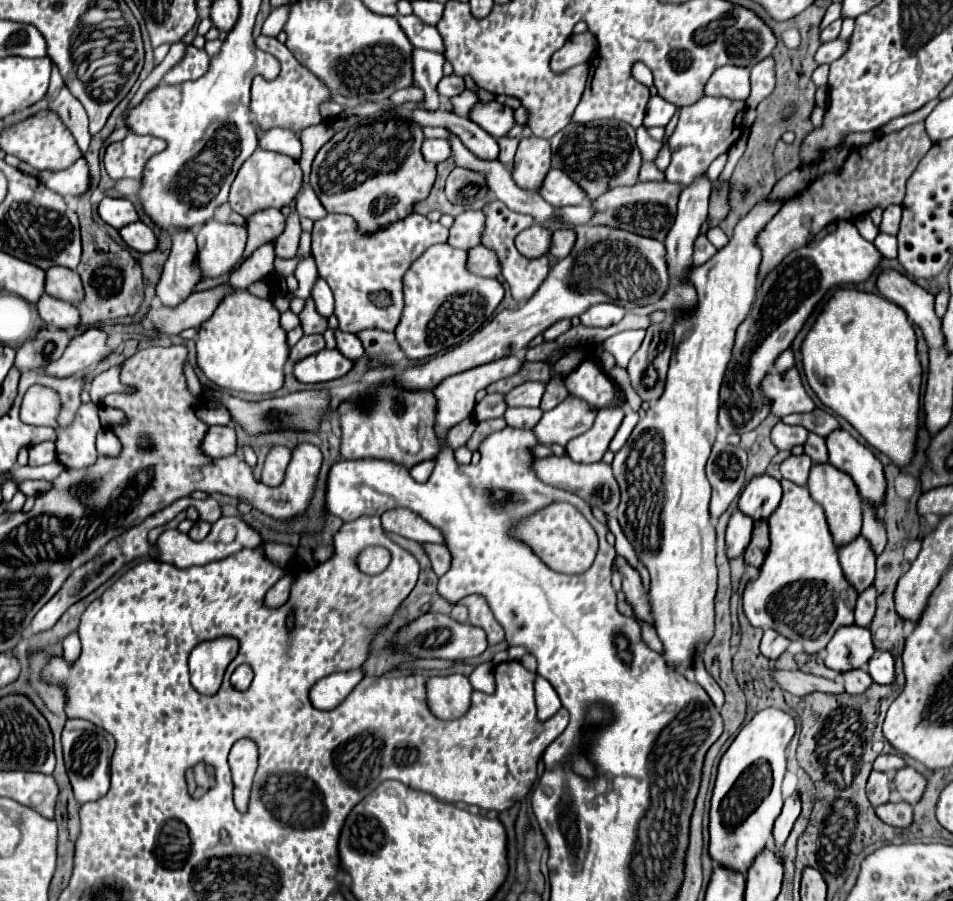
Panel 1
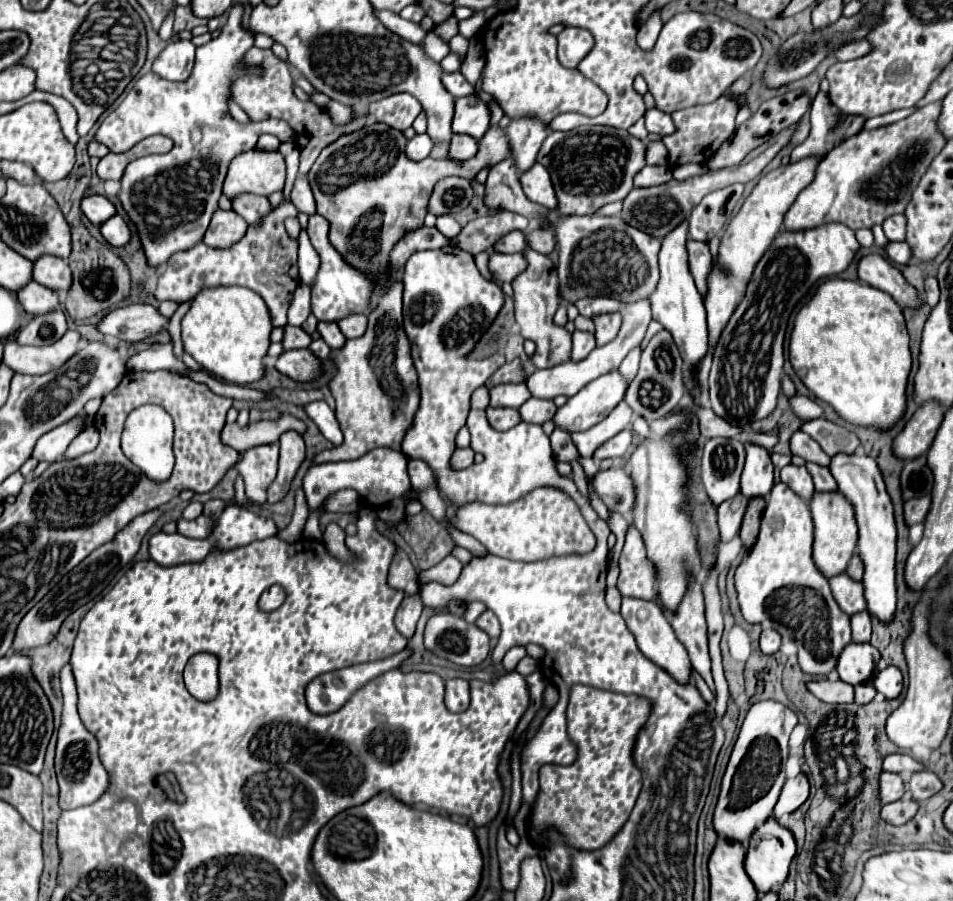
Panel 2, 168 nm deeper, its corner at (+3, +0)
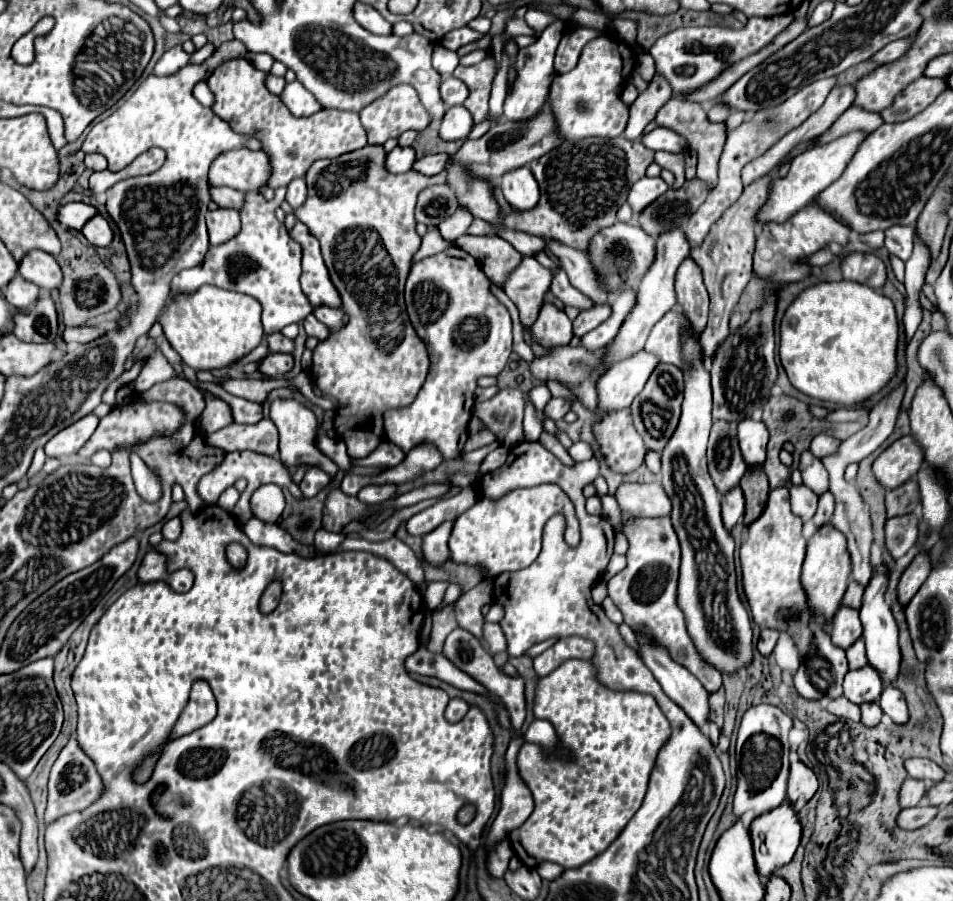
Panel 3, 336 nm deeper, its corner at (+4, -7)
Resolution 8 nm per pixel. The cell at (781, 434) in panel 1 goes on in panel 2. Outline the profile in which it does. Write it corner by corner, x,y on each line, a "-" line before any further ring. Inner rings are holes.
796,431
796,435
790,437
790,451
792,451
792,455
800,455
806,461
814,461
818,465
830,463
830,457
820,449
820,445
802,431

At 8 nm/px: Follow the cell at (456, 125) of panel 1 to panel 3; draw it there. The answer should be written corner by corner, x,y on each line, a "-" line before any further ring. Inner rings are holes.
433,154
433,156
423,156
417,162
413,162
413,170
417,170
419,174
425,176
435,176
443,170
447,162
447,154

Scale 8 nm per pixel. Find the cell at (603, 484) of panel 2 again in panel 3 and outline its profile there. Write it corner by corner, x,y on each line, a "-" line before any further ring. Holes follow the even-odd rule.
659,482
621,484
617,490
619,508
631,516
657,518
671,514
671,500

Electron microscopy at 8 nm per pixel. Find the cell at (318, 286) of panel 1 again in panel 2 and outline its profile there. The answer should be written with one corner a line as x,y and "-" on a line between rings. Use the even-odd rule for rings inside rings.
302,229
300,239
298,239
300,247
298,247
298,271
300,271
300,281
308,287
314,285
314,279
318,275
318,267
320,267
320,259
318,253
314,251
314,247
308,241
306,231

